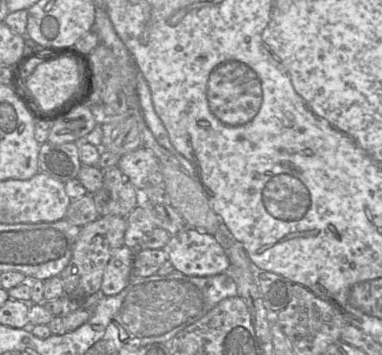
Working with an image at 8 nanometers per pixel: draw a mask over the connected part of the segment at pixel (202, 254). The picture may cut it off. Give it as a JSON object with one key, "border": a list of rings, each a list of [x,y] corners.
{"border":[[[186,227],[163,248],[174,268],[188,276],[208,277],[229,271],[230,261],[211,234]]]}

